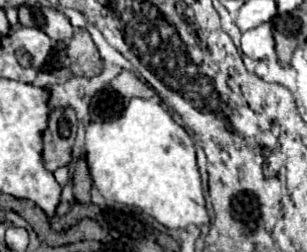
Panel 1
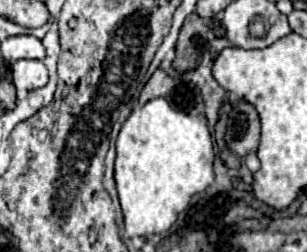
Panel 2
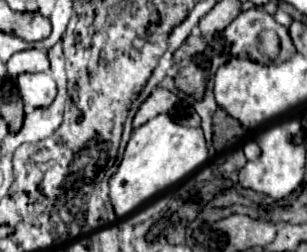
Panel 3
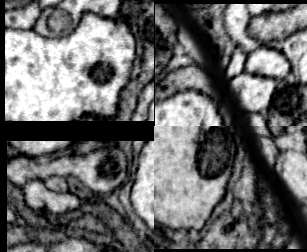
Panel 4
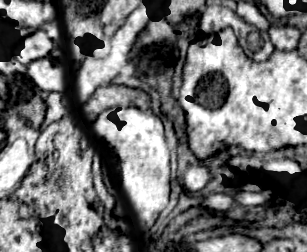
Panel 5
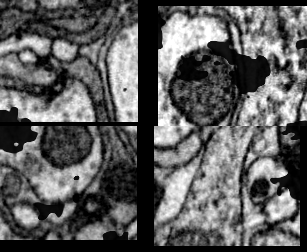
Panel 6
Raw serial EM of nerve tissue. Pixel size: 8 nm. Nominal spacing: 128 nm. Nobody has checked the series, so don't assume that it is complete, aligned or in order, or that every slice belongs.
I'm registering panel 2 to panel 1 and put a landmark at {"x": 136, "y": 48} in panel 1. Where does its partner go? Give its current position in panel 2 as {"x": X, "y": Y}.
{"x": 148, "y": 47}

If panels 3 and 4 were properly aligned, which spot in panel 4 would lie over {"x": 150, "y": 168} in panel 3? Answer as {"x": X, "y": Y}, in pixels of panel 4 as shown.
{"x": 185, "y": 138}

